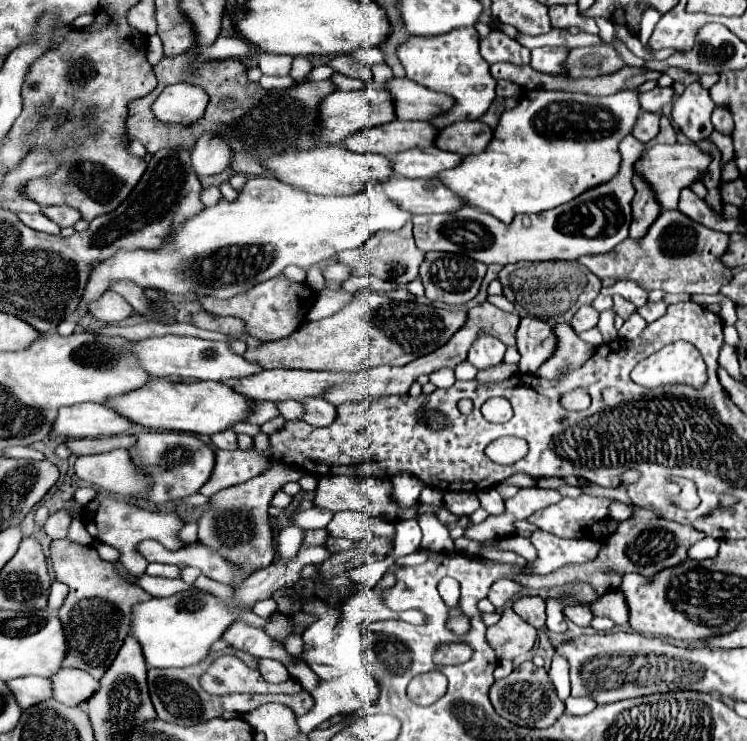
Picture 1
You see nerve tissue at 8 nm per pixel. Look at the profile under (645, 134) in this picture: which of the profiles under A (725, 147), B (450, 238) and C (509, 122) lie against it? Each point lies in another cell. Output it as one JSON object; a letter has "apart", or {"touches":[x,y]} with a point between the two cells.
{"A":"apart","B":{"touches":[638,139]},"C":{"touches":[635,122]}}

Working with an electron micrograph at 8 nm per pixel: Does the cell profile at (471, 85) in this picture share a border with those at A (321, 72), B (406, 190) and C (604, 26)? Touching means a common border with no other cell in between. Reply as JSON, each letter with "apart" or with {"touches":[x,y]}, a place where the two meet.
{"A":"apart","B":"apart","C":"apart"}

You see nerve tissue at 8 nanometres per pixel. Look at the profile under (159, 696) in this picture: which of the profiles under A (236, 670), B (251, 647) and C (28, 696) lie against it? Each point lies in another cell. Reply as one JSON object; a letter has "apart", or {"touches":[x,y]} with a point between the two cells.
{"A":{"touches":[207,670]},"B":{"touches":[245,651]},"C":"apart"}

